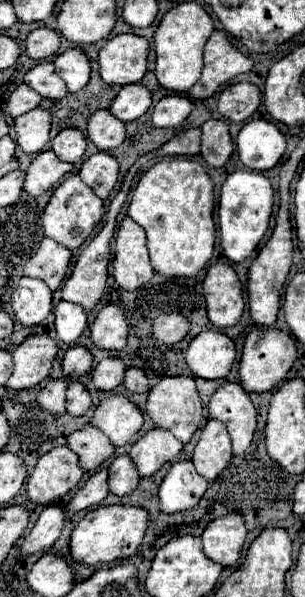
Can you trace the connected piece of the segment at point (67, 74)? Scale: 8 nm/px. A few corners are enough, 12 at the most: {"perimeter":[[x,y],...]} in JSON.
{"perimeter":[[81,49],[57,55],[53,65],[71,93],[87,85],[91,65]]}

